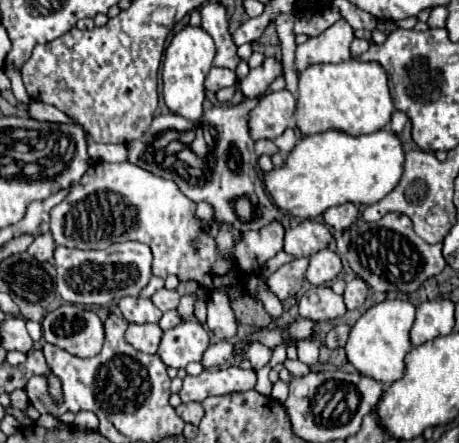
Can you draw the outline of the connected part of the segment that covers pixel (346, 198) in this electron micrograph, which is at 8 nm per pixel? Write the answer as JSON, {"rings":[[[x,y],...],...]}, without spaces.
{"rings":[[[338,130],[302,138],[288,154],[284,166],[264,174],[264,188],[274,204],[294,218],[318,218],[332,206],[346,202],[376,204],[390,194],[402,176],[404,150],[400,138],[390,130],[378,130],[364,136],[348,136]]]}

